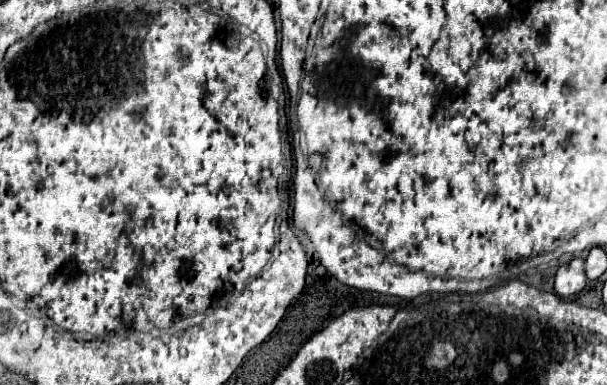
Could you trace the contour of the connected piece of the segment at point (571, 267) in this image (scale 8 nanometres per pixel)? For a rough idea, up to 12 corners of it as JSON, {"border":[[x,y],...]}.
{"border":[[582,258],[556,272],[554,292],[562,298],[586,286]]}

